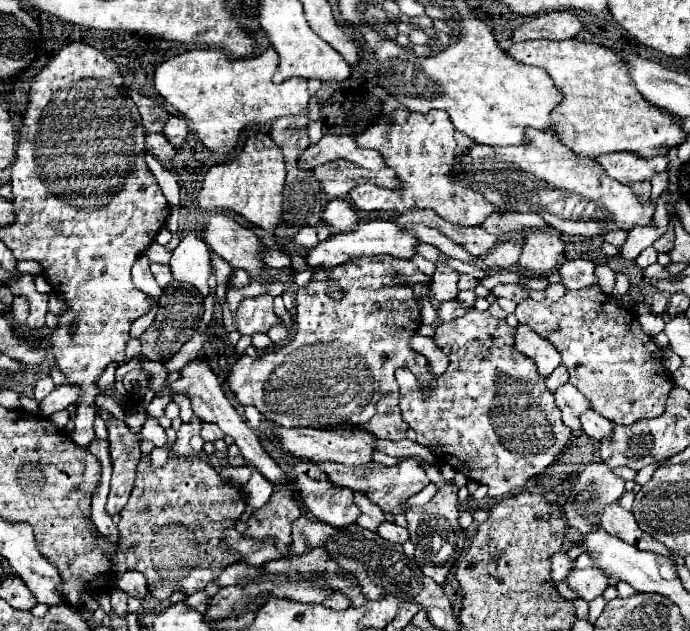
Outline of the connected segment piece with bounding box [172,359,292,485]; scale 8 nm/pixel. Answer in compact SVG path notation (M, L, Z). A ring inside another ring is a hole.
M196 359L196 361L184 365L184 367L182 367L182 377L180 377L176 383L172 383L172 391L174 391L174 393L184 393L184 395L188 395L190 401L192 401L194 413L196 413L202 421L216 423L226 435L230 435L230 437L234 439L234 443L240 447L240 453L246 457L248 465L256 467L270 483L274 483L274 485L276 485L276 483L292 483L292 477L288 477L288 475L276 465L276 461L262 449L262 445L260 445L260 441L258 441L258 433L252 431L252 429L246 425L246 421L242 419L242 415L238 415L238 411L234 409L234 405L228 401L228 397L226 397L222 385L220 385L216 373L210 369L208 363Z

